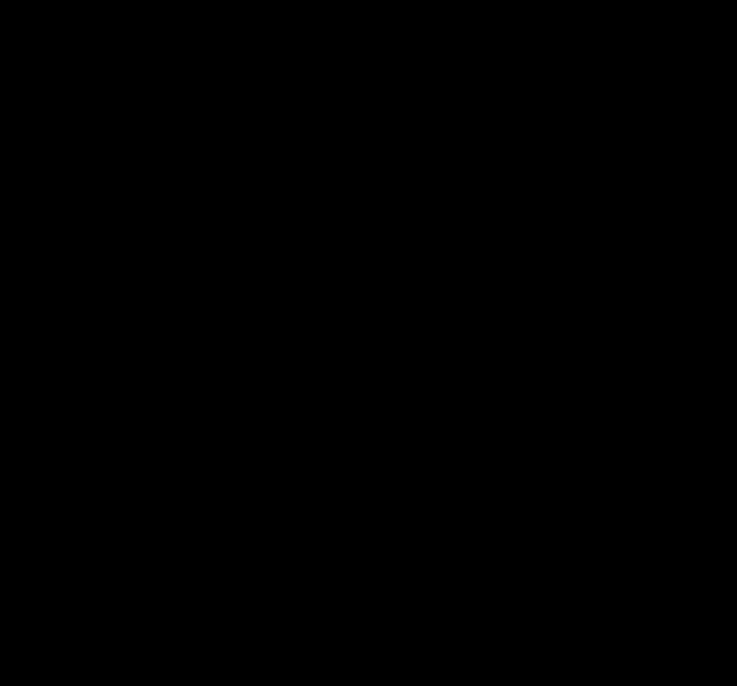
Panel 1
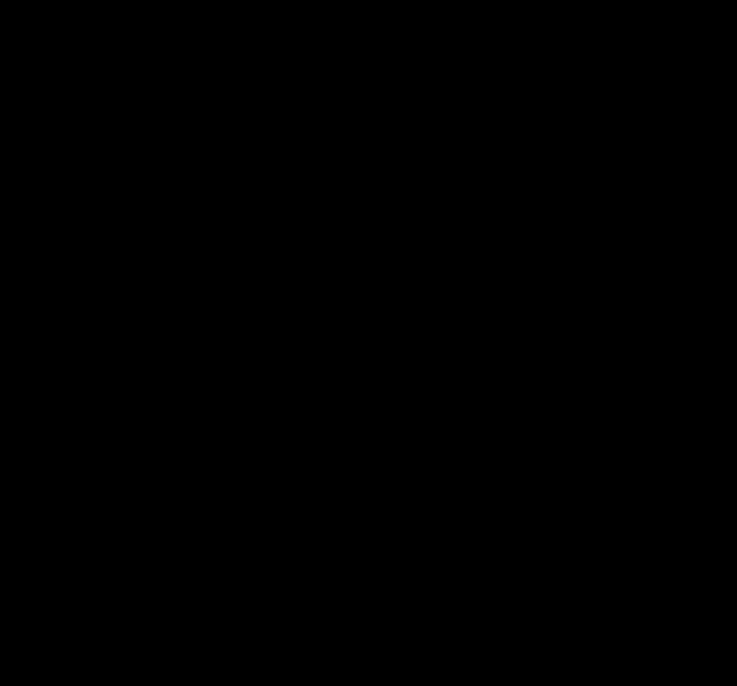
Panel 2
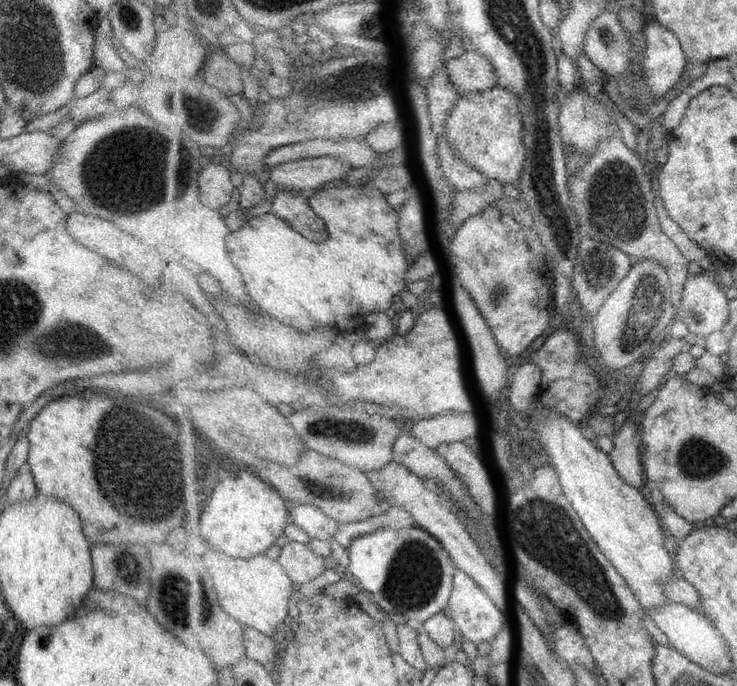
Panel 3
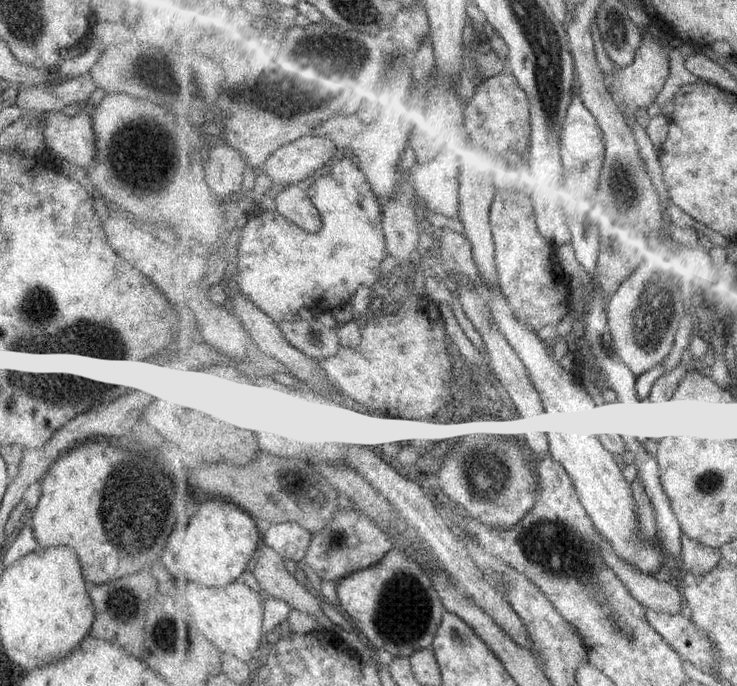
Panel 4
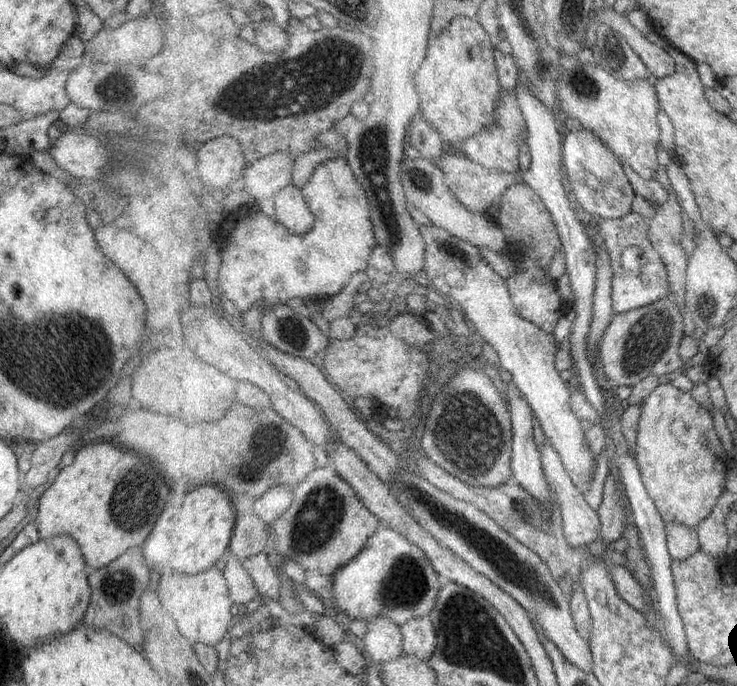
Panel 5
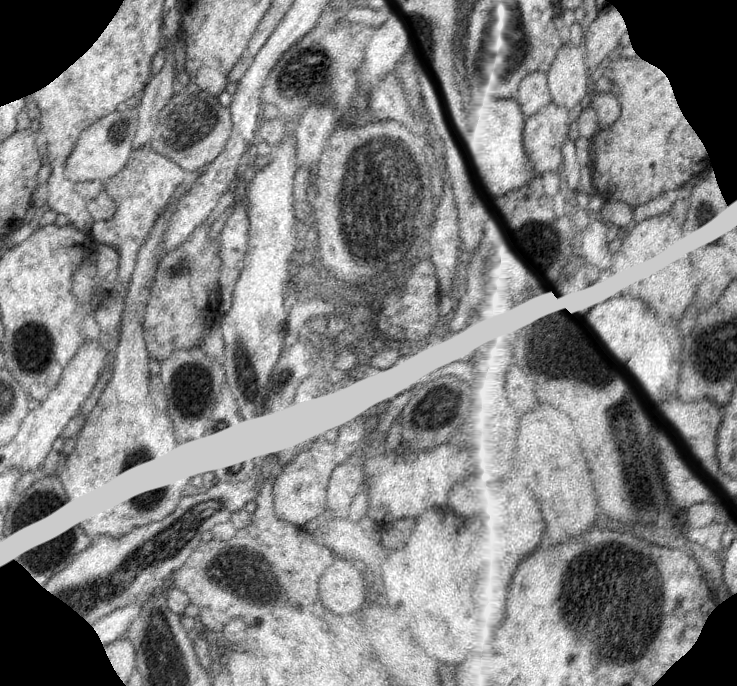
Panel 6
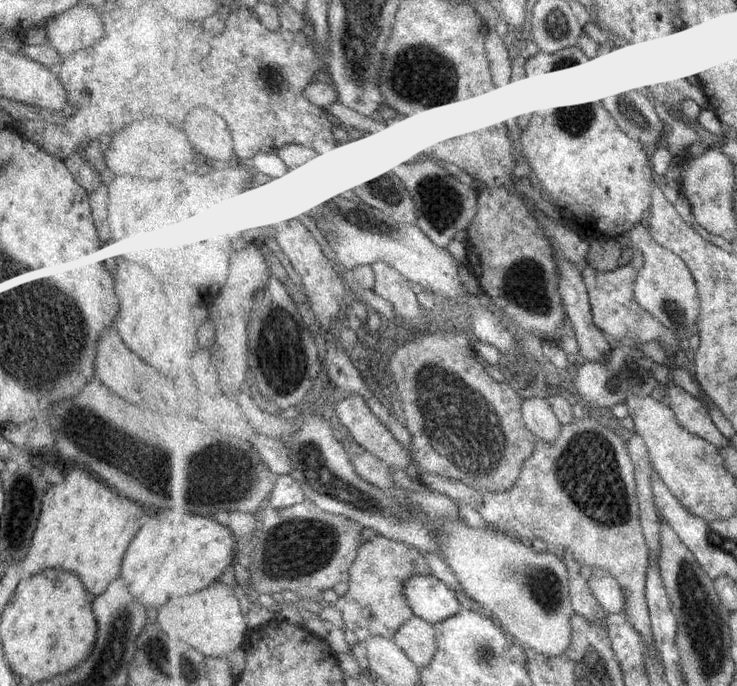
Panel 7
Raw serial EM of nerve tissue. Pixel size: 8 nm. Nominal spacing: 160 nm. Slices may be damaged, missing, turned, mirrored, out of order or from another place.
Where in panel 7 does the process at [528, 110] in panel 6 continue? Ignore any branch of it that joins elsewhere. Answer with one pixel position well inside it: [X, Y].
[418, 640]

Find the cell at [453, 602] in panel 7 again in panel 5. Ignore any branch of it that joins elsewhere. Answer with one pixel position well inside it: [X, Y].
[392, 580]

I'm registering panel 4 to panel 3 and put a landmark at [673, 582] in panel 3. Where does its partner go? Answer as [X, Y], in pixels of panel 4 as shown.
[690, 605]

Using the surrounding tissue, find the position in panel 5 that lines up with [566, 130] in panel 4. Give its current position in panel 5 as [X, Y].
[577, 148]

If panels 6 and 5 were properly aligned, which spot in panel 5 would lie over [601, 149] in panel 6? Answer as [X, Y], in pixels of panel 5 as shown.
[305, 654]

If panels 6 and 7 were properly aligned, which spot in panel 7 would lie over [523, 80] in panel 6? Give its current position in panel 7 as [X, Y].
[436, 646]

